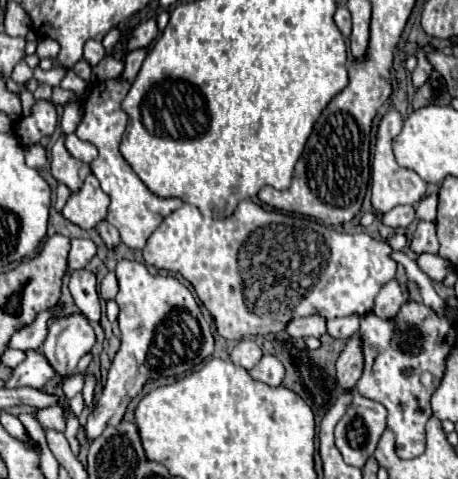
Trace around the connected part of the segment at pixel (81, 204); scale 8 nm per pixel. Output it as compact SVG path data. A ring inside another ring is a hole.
M88 176L78 192L72 192L62 214L78 224L80 228L94 228L100 220L106 218L106 210L110 206L108 194L100 188L94 176Z

